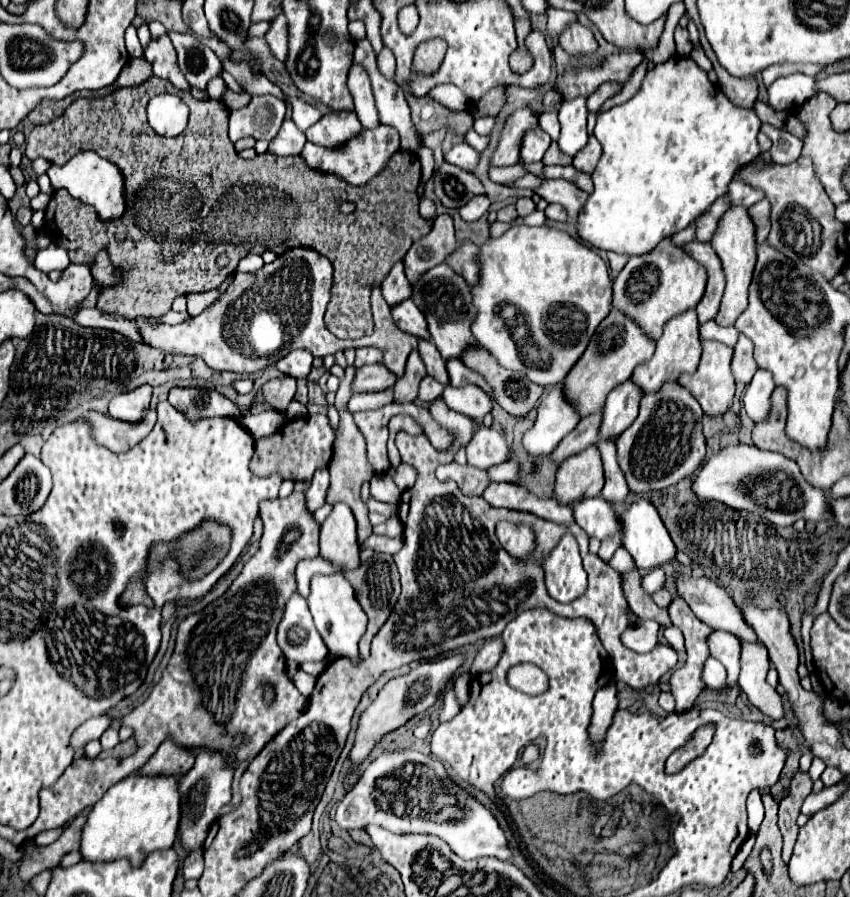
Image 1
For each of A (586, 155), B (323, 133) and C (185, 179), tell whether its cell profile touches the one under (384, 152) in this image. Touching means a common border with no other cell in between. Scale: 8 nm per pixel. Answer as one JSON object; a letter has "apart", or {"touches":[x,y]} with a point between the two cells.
{"A":"apart","B":{"touches":[337,145]},"C":{"touches":[340,176]}}

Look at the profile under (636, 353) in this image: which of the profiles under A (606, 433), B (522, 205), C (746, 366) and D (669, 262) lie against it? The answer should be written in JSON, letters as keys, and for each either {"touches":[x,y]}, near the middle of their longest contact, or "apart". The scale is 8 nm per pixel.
{"A":{"touches":[611,391]},"B":"apart","C":"apart","D":{"touches":[634,323]}}

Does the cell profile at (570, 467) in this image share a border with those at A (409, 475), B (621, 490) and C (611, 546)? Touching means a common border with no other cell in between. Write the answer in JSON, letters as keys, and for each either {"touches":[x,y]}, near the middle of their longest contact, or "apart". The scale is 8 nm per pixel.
{"A":"apart","B":{"touches":[602,467]},"C":"apart"}

